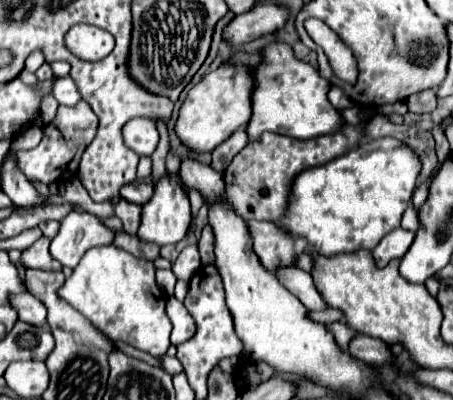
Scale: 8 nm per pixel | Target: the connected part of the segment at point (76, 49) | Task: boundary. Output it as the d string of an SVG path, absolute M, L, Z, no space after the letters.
M77 24L67 32L65 46L71 54L86 61L98 61L113 50L113 36L97 26Z

